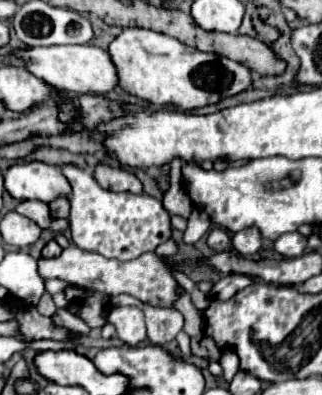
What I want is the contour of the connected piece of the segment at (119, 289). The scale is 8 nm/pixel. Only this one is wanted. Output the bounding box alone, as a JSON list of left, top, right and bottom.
[37,245,177,307]

